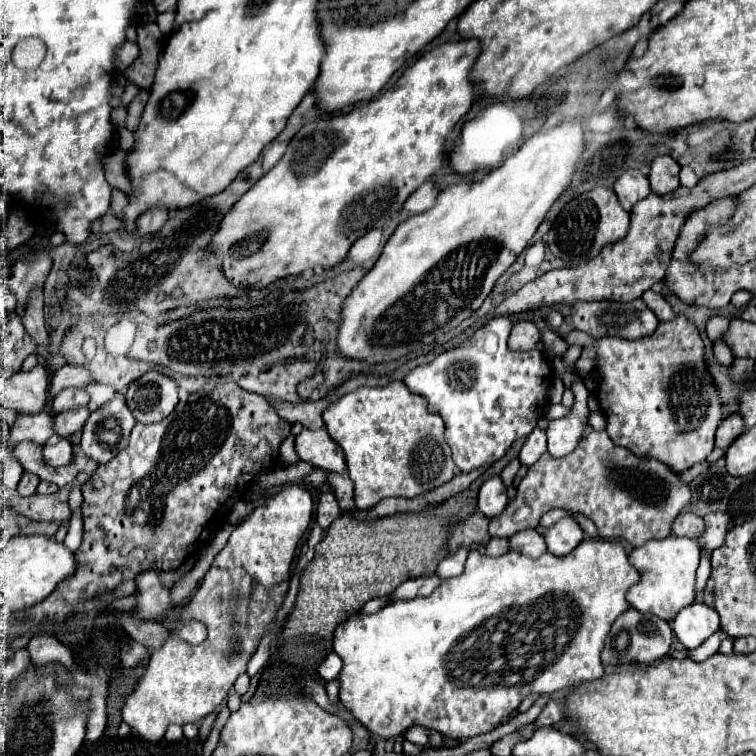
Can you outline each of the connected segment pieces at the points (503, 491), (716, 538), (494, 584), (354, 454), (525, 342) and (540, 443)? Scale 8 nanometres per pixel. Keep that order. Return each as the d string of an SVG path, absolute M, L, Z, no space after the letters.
M493 476L485 480L479 490L479 504L477 504L479 512L485 514L487 518L493 518L499 512L503 512L505 506L507 506L507 488L501 476Z
M707 514L703 520L705 520L705 534L701 538L701 548L711 552L723 544L729 516L727 514Z
M585 538L573 552L567 556L553 556L553 554L541 554L539 558L529 558L521 552L507 552L499 558L489 558L477 550L469 552L469 558L465 562L463 574L455 578L443 580L429 596L425 598L413 598L407 602L393 602L383 606L375 614L353 614L349 616L337 630L333 640L333 650L343 658L343 670L339 674L339 698L345 704L345 708L351 710L351 714L375 736L401 736L411 726L427 726L431 730L437 730L443 736L449 738L471 738L479 734L487 734L495 730L499 724L503 724L511 712L519 708L519 704L531 696L531 694L551 694L555 690L567 688L571 684L597 680L603 676L603 664L601 664L601 650L603 642L619 614L625 614L629 610L627 602L627 590L637 584L641 574L629 564L629 554L621 542L601 540L601 538Z
M403 382L387 386L359 386L331 402L323 412L325 428L343 448L349 478L355 484L355 506L373 508L383 498L415 498L455 476L451 448L443 440L441 416L427 412L423 396L413 394Z
M523 320L523 322L517 322L513 328L511 328L511 336L509 336L509 350L531 350L535 348L535 344L539 342L541 334L539 334L539 328L529 322L529 320Z
M535 428L535 430L527 436L527 440L525 440L525 444L523 444L521 452L519 452L519 462L525 464L525 466L531 466L535 460L539 460L539 456L541 456L543 452L547 452L545 430Z

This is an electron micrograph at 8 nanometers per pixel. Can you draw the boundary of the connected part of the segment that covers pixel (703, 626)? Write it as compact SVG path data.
M699 602L679 610L673 620L675 636L689 650L703 644L717 630L719 630L719 614L713 608Z

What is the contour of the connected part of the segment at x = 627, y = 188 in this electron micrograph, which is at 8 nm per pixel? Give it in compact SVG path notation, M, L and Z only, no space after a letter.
M627 170L627 172L623 172L623 176L615 182L615 188L613 190L615 190L617 198L619 198L619 204L627 212L639 200L643 200L651 192L647 176L643 176L639 170Z

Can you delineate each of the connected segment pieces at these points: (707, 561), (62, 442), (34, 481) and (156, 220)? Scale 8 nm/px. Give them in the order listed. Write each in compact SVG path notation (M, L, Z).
M701 554L701 564L697 570L697 600L701 600L703 586L709 578L709 572L711 572L711 554Z
M59 438L59 442L43 446L43 458L49 466L65 466L73 460L73 446L67 438Z
M25 472L19 486L17 486L17 492L21 496L31 496L37 492L37 484L39 484L39 476L37 474L31 474L31 472Z
M149 208L145 210L139 218L137 218L137 226L139 226L139 234L151 234L155 230L159 230L163 226L163 222L167 220L167 208Z

